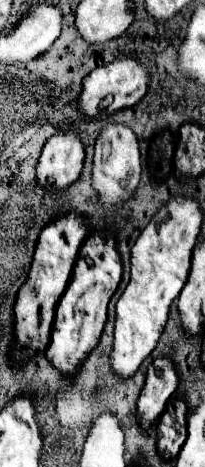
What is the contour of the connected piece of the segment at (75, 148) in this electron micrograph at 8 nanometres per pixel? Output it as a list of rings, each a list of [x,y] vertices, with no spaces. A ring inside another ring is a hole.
[[[74,129],[52,135],[38,159],[38,183],[48,191],[64,189],[74,183],[82,171],[84,143]]]

